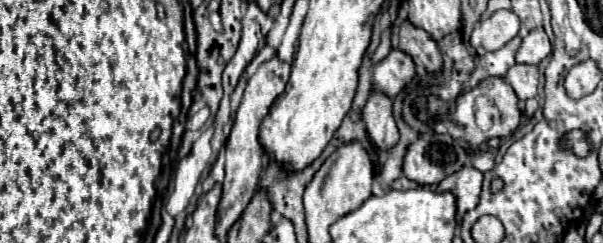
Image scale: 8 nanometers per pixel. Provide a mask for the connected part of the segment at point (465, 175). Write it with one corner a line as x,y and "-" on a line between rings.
464,164
452,176
446,176
438,184
438,192
452,192
458,200
458,218
462,218
468,210
476,208
482,190
482,172
478,172
472,164

